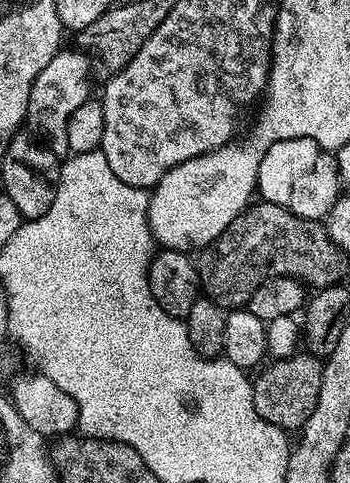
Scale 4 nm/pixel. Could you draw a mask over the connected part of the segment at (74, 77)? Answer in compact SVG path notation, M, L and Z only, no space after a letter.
M69 49L58 51L56 57L52 57L52 61L48 61L44 69L40 69L40 77L36 77L32 93L28 97L26 123L32 130L42 134L41 142L58 157L65 156L68 152L68 117L72 117L72 113L76 113L76 109L80 109L80 105L84 105L84 101L92 95L86 84L90 79L91 60L83 55Z

